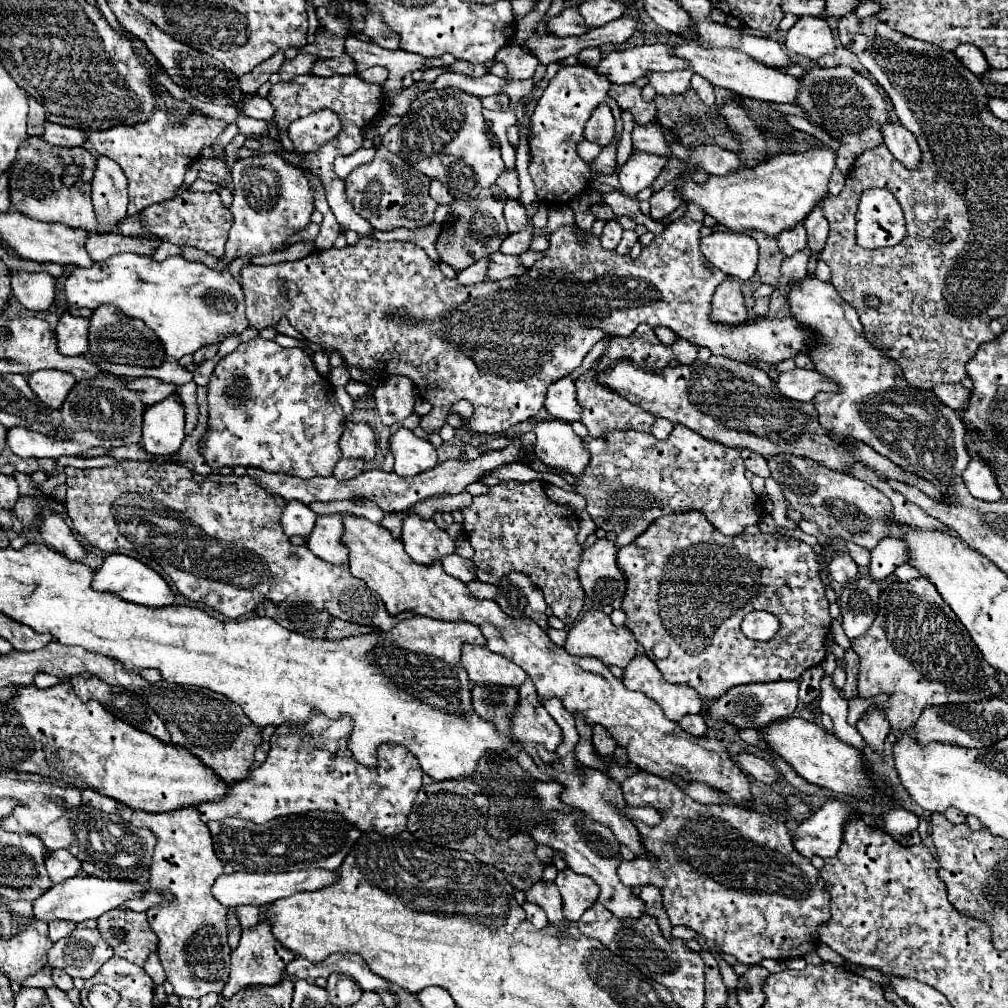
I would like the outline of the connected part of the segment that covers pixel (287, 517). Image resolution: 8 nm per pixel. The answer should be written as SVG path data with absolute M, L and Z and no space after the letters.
M286 501L280 523L288 537L292 537L292 535L306 537L310 533L310 529L314 529L316 513L300 501Z

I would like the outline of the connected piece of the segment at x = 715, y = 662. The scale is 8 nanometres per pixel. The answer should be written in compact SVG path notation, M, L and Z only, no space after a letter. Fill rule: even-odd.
M688 511L688 513L670 513L670 515L662 515L660 519L656 519L640 537L636 537L630 545L622 547L618 551L618 565L620 569L626 573L628 577L628 589L626 589L626 597L622 599L622 609L626 611L628 619L626 619L626 627L634 633L636 641L644 647L646 655L652 655L652 647L660 641L668 643L670 647L670 655L666 659L656 659L656 667L660 669L660 673L664 675L664 679L668 683L676 683L676 685L688 685L692 689L698 691L700 697L706 699L720 699L728 689L738 687L738 685L746 685L746 683L766 683L766 681L782 681L782 679L800 679L800 675L810 669L816 667L818 663L824 661L826 649L824 649L824 641L830 635L830 611L828 611L828 599L824 595L824 585L820 581L820 565L816 561L816 553L812 551L810 545L806 545L804 541L798 539L774 539L772 535L738 535L738 537L726 537L722 535L718 529L714 529L714 525L706 519L704 513L700 511ZM754 609L764 609L770 611L774 615L778 615L782 629L776 633L776 637L772 637L770 641L752 641L748 639L742 629L740 623L744 619L746 613L752 613Z

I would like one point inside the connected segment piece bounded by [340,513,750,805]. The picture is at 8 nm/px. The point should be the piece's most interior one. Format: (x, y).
(659, 746)

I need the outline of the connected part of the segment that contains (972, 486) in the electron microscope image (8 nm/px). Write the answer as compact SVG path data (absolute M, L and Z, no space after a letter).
M972 457L966 471L962 473L962 481L966 483L972 497L982 501L1000 501L1002 493L994 481L994 475L990 473L990 467L986 467L984 461L978 461L978 457Z

